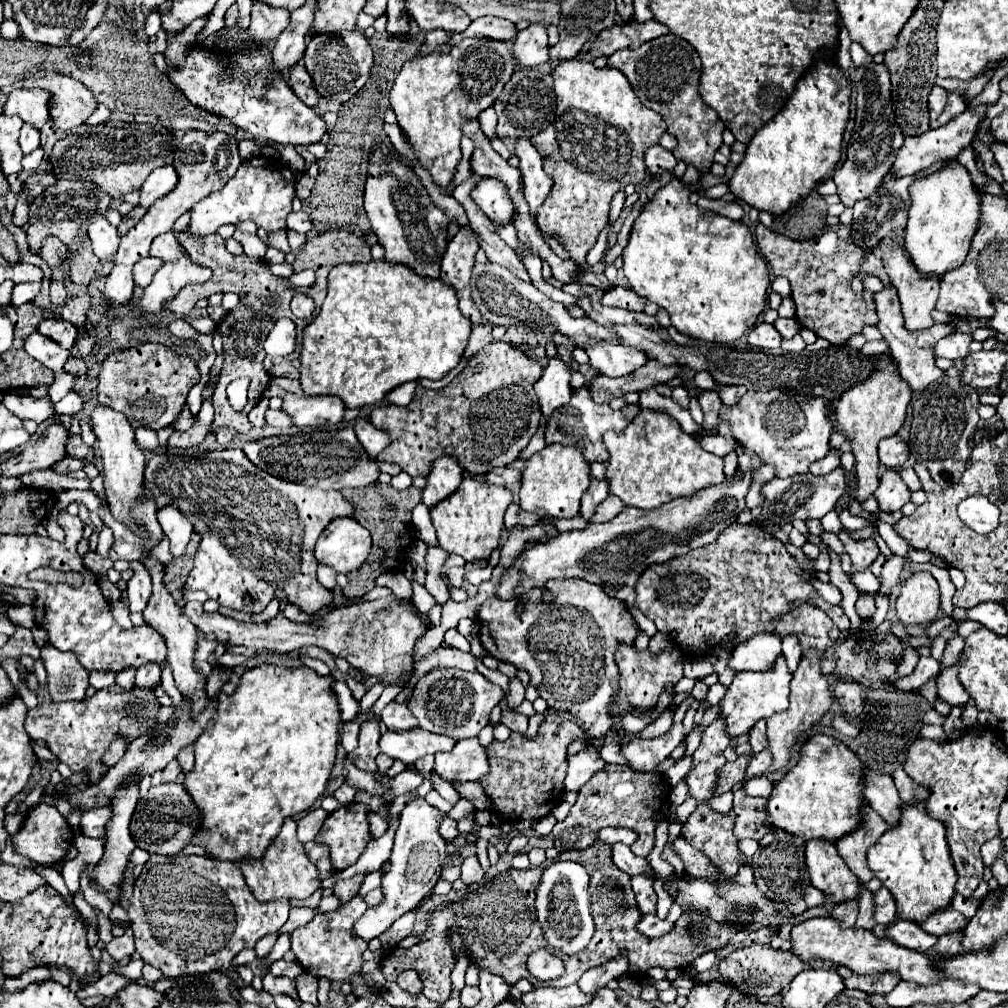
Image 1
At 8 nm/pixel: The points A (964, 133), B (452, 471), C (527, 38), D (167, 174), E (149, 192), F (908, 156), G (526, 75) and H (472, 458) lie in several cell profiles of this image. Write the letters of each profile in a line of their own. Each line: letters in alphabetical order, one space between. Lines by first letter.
A F
B
C
D E
G
H

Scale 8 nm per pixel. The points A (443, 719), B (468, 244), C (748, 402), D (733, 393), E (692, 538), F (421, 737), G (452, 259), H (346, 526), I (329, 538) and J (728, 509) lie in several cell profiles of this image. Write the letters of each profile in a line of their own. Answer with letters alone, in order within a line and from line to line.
A
B G
C
D
E J
F
H I

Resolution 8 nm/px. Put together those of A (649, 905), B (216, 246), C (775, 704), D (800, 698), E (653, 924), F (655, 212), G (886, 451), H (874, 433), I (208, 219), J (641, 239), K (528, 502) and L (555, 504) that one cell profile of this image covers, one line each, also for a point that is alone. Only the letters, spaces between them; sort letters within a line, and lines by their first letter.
A
B
C
D
E
F J
G
H
I
K L

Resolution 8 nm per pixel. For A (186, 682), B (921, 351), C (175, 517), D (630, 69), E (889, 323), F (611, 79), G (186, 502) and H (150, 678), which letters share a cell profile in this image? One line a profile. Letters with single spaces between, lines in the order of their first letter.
A
B E
C
D
F
G
H

